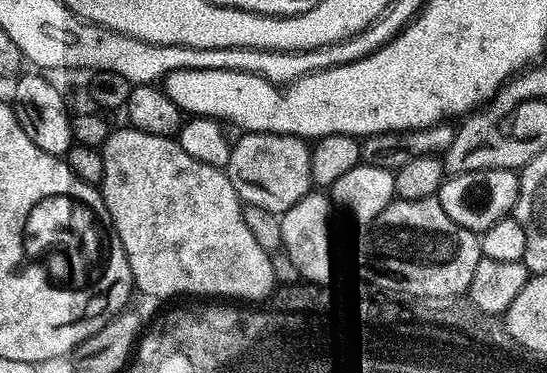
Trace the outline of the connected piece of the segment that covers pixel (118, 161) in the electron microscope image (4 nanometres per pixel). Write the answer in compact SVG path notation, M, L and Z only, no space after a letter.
M131 128L123 129L113 129L104 142L102 147L104 181L100 183L98 189L110 212L110 220L112 227L116 229L118 240L122 240L124 255L128 257L128 274L136 281L137 288L152 298L172 298L175 294L221 294L224 298L264 298L268 293L269 297L277 285L276 270L272 267L272 262L268 259L263 244L256 239L255 232L248 227L248 222L244 219L243 212L240 211L242 209L240 197L234 192L227 173L221 167L202 164L198 160L194 160L194 156L186 156L186 152L180 147L176 138L150 136L150 132Z

